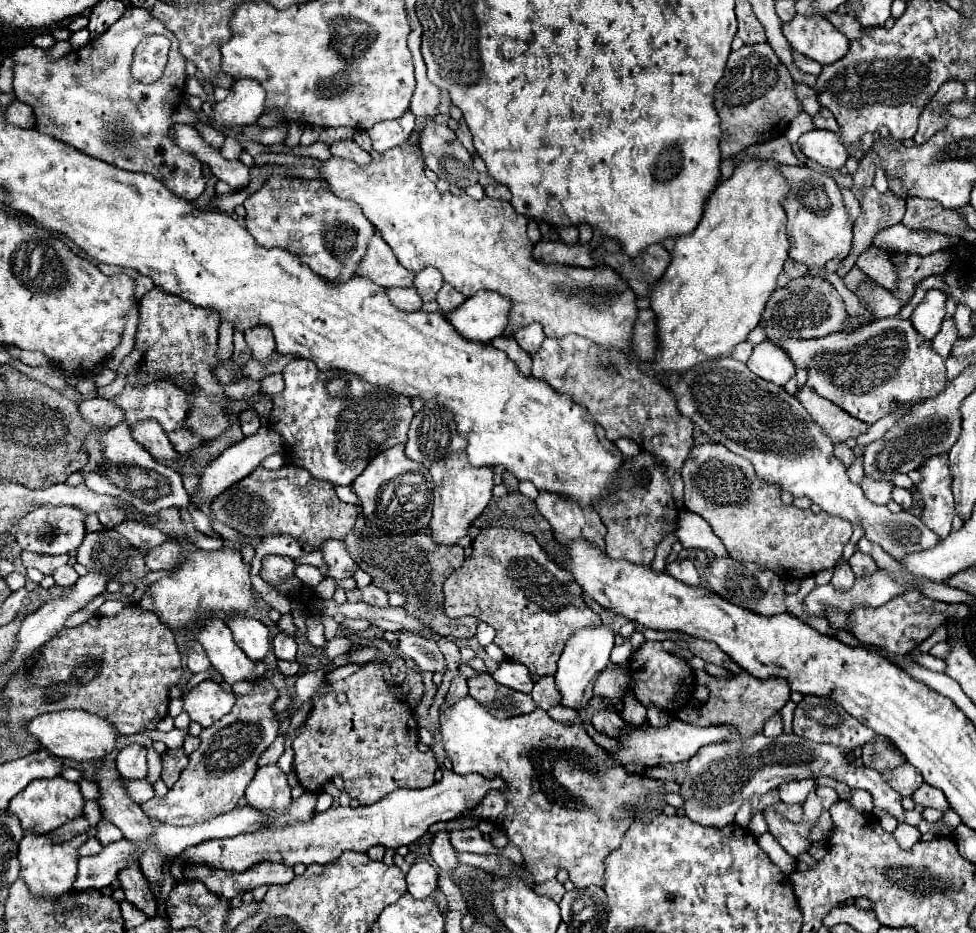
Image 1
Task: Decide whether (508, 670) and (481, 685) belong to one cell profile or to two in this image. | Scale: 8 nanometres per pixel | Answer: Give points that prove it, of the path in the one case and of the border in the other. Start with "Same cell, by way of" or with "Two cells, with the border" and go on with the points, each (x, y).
Two cells, with the border (491, 673), (493, 679), (495, 679), (497, 683), (500, 683), (501, 685), (508, 687), (509, 689), (520, 691), (524, 694), (531, 694)

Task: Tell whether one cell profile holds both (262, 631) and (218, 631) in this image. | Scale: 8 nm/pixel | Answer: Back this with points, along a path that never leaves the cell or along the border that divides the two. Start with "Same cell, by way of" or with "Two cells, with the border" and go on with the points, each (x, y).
Two cells, with the border (225, 617), (227, 627), (231, 629), (235, 643), (251, 661), (256, 662)

